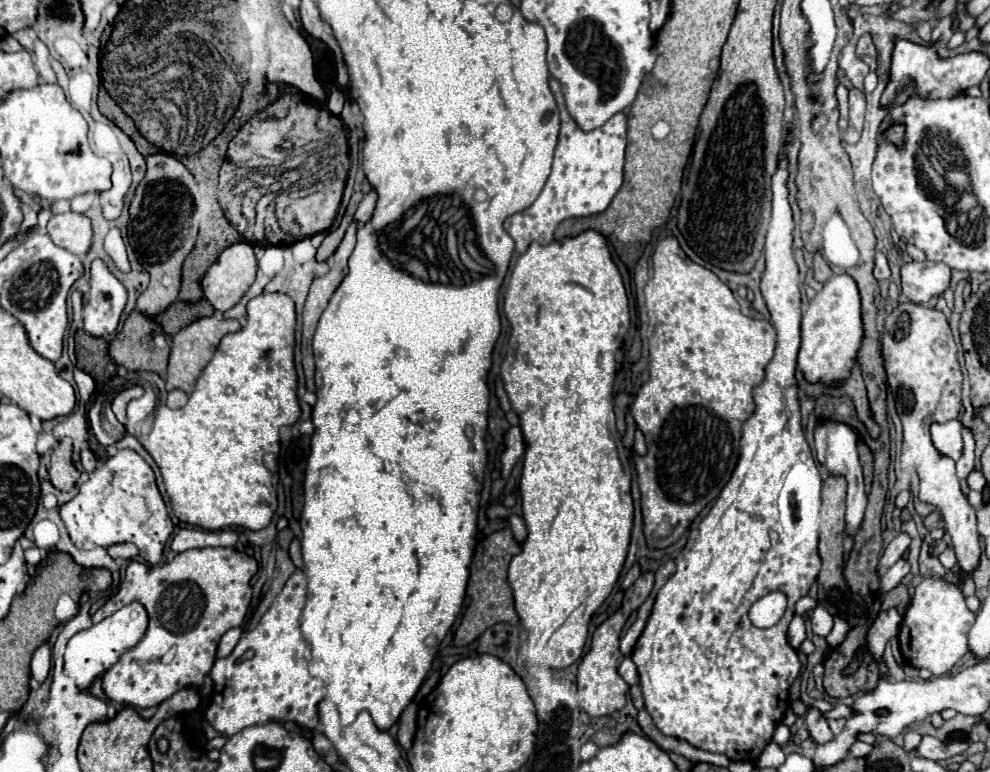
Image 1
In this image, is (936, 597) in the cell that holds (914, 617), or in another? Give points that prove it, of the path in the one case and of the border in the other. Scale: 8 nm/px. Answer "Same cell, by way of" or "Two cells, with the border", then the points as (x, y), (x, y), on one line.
Same cell, by way of (927, 612)

